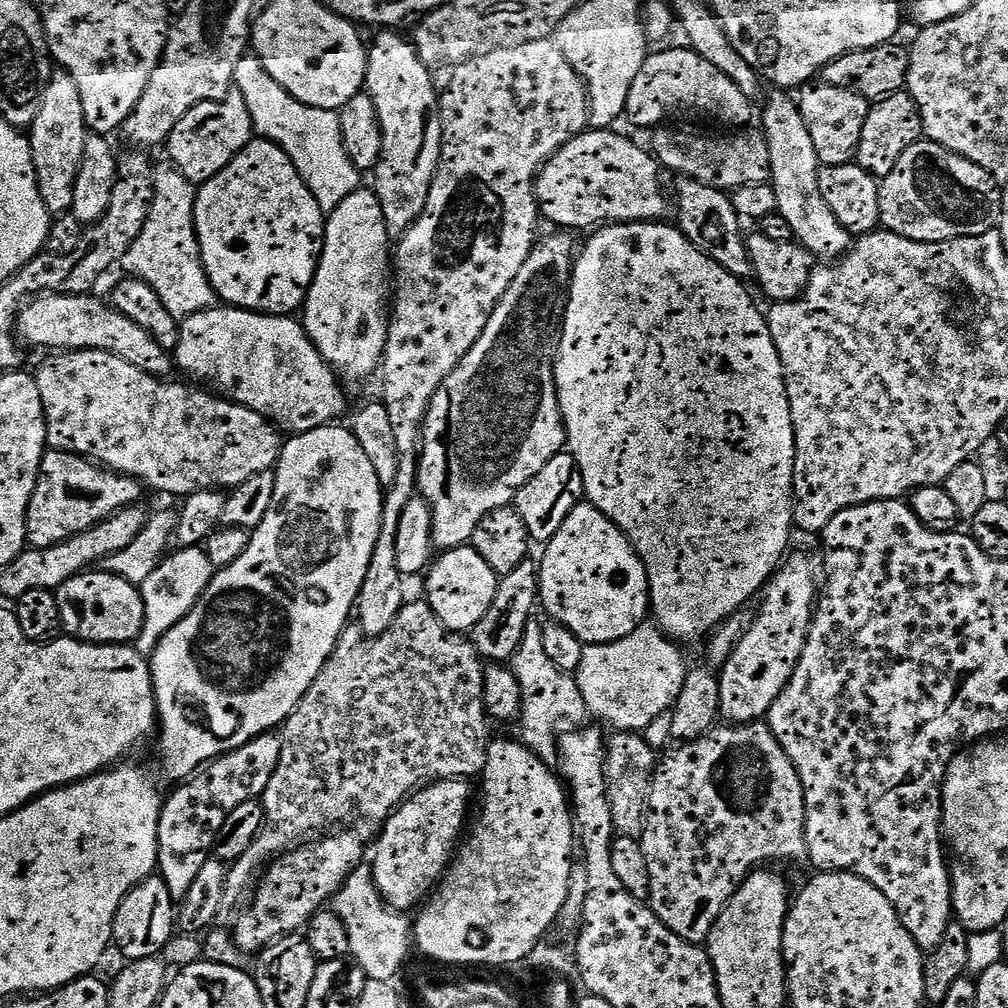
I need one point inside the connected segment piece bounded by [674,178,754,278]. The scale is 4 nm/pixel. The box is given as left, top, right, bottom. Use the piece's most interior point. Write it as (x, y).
(708, 220)

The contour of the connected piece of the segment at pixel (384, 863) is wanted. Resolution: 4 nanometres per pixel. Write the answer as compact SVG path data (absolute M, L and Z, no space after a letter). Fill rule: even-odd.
M467 779L429 784L408 797L389 818L375 845L374 861L375 884L388 908L401 914L410 913L415 904L423 905L445 879L450 868L446 856L452 856L450 850L458 850L460 835L470 820L470 814L462 814L462 810L473 807L472 788L468 784L471 783Z

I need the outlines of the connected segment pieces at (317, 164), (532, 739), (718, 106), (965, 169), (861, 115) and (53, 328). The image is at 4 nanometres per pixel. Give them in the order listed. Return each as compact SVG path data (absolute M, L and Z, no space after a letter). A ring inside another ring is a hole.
M255 54L244 55L232 83L235 91L242 94L246 110L250 110L255 135L274 142L287 154L324 213L331 214L361 187L362 173L348 157L336 112L298 102L298 98L291 96L274 82L274 78L270 78L270 74L266 74Z
M532 616L527 621L522 643L512 656L511 661L513 662L510 664L510 668L522 692L521 743L545 764L554 766L560 760L561 734L579 731L589 721L590 713L575 677L571 673L559 669L546 654L543 646L544 626L536 618Z
M687 46L681 48L668 48L665 52L653 51L642 66L642 70L638 72L638 78L634 78L634 86L630 88L630 98L627 99L624 107L624 116L636 128L652 128L659 129L661 126L667 125L677 116L680 120L709 120L712 124L725 124L728 130L744 130L749 127L748 124L752 120L753 101L746 98L746 94L742 94L742 90L738 90L738 86L734 86L734 82L730 82L730 78L726 78L726 74L722 74L722 70L718 70L718 66L710 66L710 62L706 62L697 52L693 52Z
M921 138L898 158L898 166L889 176L879 181L880 186L880 223L885 229L902 238L910 238L914 242L926 242L927 244L941 244L954 238L966 238L967 236L981 236L987 232L999 229L1002 218L1002 202L1006 199L1005 193L1000 193L1001 185L996 182L989 183L988 192L980 188L976 180L982 182L989 179L986 170L974 162L970 162L961 156L955 156L950 150L946 150L933 140ZM951 176L957 176L964 180L960 188L948 188L947 180Z
M823 82L809 83L806 91L808 93L799 97L798 103L808 124L810 136L814 138L814 150L821 165L842 166L853 163L862 142L862 128L866 126L870 102L865 96Z
M41 294L29 299L19 313L18 328L21 333L24 331L23 343L33 344L36 348L109 352L130 362L130 366L138 366L138 370L161 378L167 377L167 372L174 368L173 357L167 349L111 303L103 304L96 294Z

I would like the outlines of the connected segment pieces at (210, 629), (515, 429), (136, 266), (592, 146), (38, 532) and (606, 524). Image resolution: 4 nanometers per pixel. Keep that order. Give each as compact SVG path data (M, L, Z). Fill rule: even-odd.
M329 426L301 432L293 435L292 440L283 445L282 460L292 467L293 488L289 490L284 505L272 510L263 522L251 533L251 540L247 550L232 565L221 568L215 573L208 587L206 599L202 606L197 607L182 622L166 633L159 644L156 645L150 656L152 665L152 684L156 687L156 711L158 713L158 736L160 732L160 764L164 772L177 782L187 781L194 777L205 766L221 759L220 750L230 746L230 753L247 748L246 738L256 740L276 730L279 724L284 724L301 707L298 698L306 698L309 692L306 686L314 686L317 681L314 674L322 674L322 660L333 659L337 651L336 643L348 624L348 619L354 616L354 609L361 599L364 591L365 578L372 565L372 555L380 537L380 526L384 523L384 498L385 489L380 489L382 477L377 472L374 462L360 445L359 435L347 432L340 426Z
M556 234L560 236L548 236L539 241L533 248L531 254L526 258L522 270L518 272L518 278L512 283L511 299L516 299L516 305L508 312L508 317L504 321L500 318L493 319L488 329L480 336L480 341L466 354L462 363L449 374L445 380L443 391L448 392L448 400L444 394L437 395L434 400L434 407L431 409L431 419L448 420L440 428L444 436L425 435L422 440L422 455L418 460L418 492L423 499L432 505L432 542L437 549L451 550L465 547L472 535L477 535L478 529L483 525L484 520L490 512L496 512L499 508L508 508L511 500L521 495L524 487L534 479L537 474L555 456L561 455L566 448L566 433L564 431L564 415L558 402L556 393L556 350L560 347L560 335L564 329L564 315L568 309L568 292L572 289L572 266L574 257L578 252L578 244L571 240L571 235ZM544 306L552 306L552 323L544 324Z
M175 167L159 169L156 172L156 200L152 204L152 213L148 215L148 222L144 233L136 239L134 246L124 255L122 268L129 277L142 280L149 284L162 300L162 305L174 317L187 318L196 312L207 312L215 305L218 297L215 289L208 292L212 285L209 281L204 284L208 273L200 276L204 269L203 261L196 264L200 258L200 241L192 244L196 234L196 222L188 224L188 212L196 215L196 195L198 192L188 192L191 180L184 184L187 178Z
M585 130L566 142L552 155L534 181L536 202L545 221L557 224L557 229L588 228L596 230L610 224L634 224L660 222L670 208L670 200L664 197L664 184L660 181L661 165L647 147L639 148L632 140L619 136L616 130Z
M57 451L55 455L52 465L51 460L47 465L42 495L30 516L29 543L33 549L59 544L66 540L66 534L78 536L89 532L124 508L133 507L142 491L140 481L133 476L113 472L103 466L94 470L94 462L86 466L85 457L73 456L70 452Z
M587 502L577 504L566 518L562 530L543 549L544 561L538 564L539 603L551 619L570 629L587 646L613 644L637 631L650 616L648 570L636 548L618 525Z

